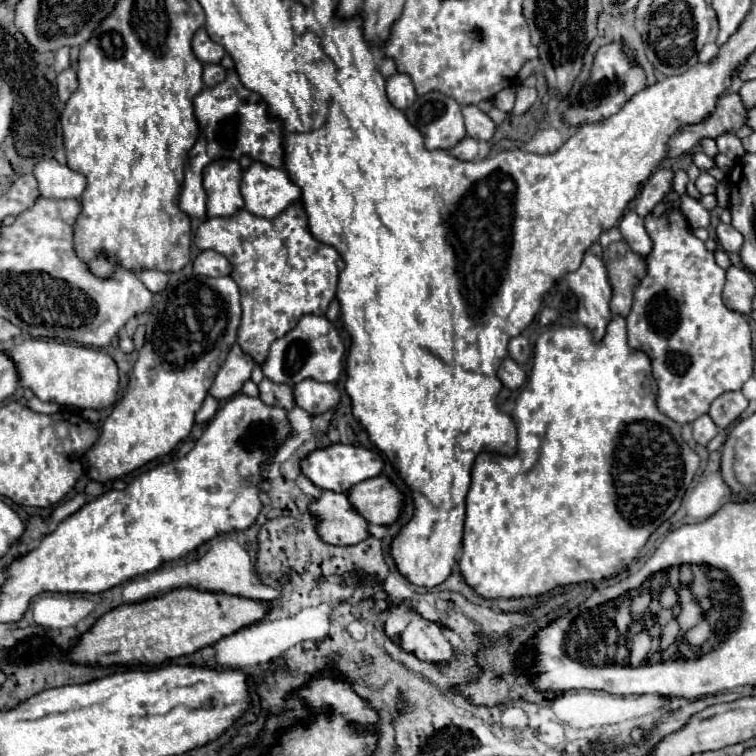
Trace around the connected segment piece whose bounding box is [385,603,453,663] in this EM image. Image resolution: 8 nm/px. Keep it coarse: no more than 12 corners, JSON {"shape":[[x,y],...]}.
{"shape":[[389,605],[385,633],[423,661],[453,657],[441,625]]}

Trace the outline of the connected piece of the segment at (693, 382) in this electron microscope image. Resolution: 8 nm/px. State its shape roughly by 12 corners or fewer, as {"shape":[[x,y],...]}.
{"shape":[[679,209],[627,315],[659,411],[693,423],[753,375],[745,315]]}

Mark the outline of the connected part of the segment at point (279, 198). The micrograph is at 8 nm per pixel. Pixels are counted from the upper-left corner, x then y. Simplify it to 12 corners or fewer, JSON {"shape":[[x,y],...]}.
{"shape":[[253,163],[241,195],[253,215],[275,219],[301,201],[283,169]]}

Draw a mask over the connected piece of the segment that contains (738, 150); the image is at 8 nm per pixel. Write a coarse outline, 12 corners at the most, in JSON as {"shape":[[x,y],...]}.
{"shape":[[733,133],[717,139],[719,153],[729,159],[745,155],[741,141]]}

